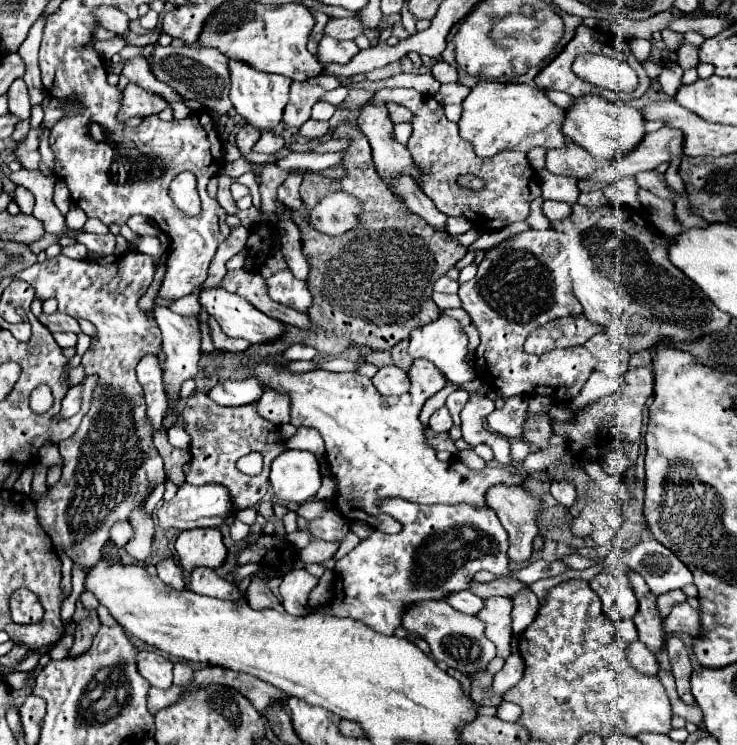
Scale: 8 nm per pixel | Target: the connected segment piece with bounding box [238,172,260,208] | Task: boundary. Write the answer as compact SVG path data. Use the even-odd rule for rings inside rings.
M248 172L248 174L242 174L242 176L238 178L238 182L250 188L250 194L252 194L254 206L256 206L256 208L260 208L260 194L258 194L258 184L256 184L256 174L252 174L252 172Z

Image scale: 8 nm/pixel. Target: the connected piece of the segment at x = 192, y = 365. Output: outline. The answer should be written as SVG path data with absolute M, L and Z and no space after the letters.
M154 304L152 316L162 332L164 352L166 352L166 370L164 370L164 382L168 384L168 392L172 398L178 398L180 384L188 378L194 378L198 372L198 360L200 360L200 328L196 318L184 318L180 314L170 312L168 308Z

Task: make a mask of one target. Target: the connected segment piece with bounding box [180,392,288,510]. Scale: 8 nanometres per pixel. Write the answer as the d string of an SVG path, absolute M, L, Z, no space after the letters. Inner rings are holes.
M194 392L182 410L182 420L184 420L184 430L190 434L190 458L192 458L192 470L186 476L186 482L190 484L208 484L208 482L218 482L230 488L234 500L236 500L236 510L248 508L256 502L262 500L262 496L270 488L270 462L286 452L286 440L282 438L280 426L274 422L262 418L256 410L258 400L238 407L218 406L208 398L207 394ZM248 452L260 452L264 456L264 470L258 476L248 476L236 468L236 462L240 456Z

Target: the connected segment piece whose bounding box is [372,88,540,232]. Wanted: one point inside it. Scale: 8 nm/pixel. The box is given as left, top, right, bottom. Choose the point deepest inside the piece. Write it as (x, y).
(511, 185)

